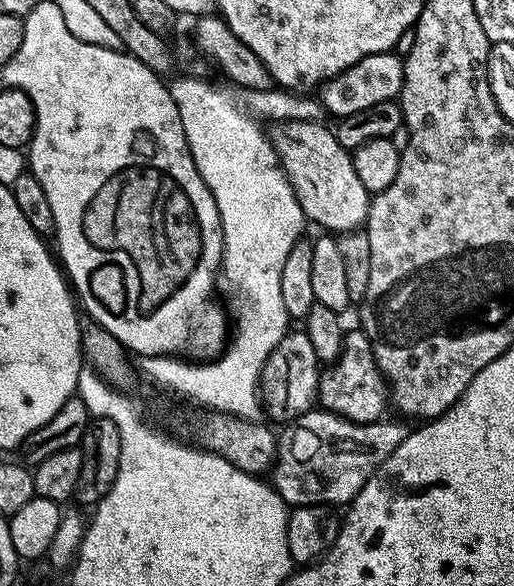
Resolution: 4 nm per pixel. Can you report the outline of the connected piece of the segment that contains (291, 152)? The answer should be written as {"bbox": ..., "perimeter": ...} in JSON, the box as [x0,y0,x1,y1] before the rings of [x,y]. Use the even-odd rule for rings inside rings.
{"bbox":[269,119,369,233],"perimeter":[[[313,119],[283,121],[275,132],[270,132],[269,138],[301,205],[304,220],[311,222],[312,219],[317,226],[323,227],[319,229],[327,233],[360,230],[367,221],[369,192],[357,178],[351,152],[340,145],[330,126],[322,127],[321,124]]]}

